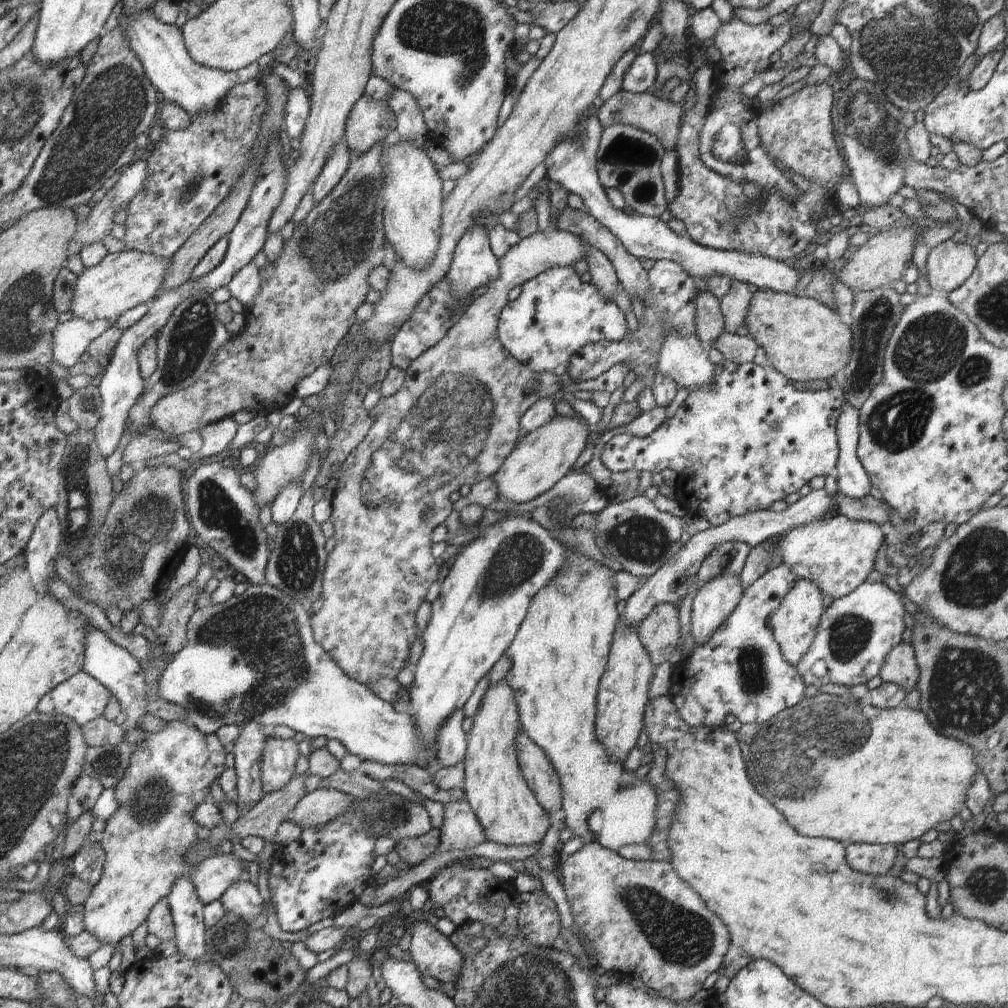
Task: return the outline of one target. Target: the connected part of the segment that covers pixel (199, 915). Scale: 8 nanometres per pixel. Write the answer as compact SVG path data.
M182 876L172 887L170 894L167 896L169 900L169 909L175 926L175 943L178 952L182 953L187 959L192 961L200 961L206 952L205 941L205 924L203 921L203 902L196 894L196 889L191 880L186 876Z

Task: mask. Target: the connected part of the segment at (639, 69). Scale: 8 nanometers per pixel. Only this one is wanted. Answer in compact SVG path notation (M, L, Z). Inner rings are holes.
M654 53L638 55L625 70L622 89L633 93L650 91L656 80L656 68Z

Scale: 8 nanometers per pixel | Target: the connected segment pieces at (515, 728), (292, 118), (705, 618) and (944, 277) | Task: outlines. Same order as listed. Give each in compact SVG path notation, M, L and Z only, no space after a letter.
M507 680L490 683L472 717L472 727L466 734L462 789L484 827L487 840L506 846L541 843L550 826L549 814L528 788L519 767L515 748L520 730L519 710Z
M300 87L288 90L284 120L290 139L302 136L310 109L311 98L306 93L305 88Z
M724 573L711 578L696 592L691 607L691 635L702 646L720 628L743 597L740 577Z
M953 239L932 247L928 255L928 280L933 292L951 293L962 286L976 268L975 249Z

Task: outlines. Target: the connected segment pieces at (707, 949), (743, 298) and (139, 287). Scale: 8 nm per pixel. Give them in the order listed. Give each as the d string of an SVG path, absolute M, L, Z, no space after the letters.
M591 842L584 843L581 848L568 855L562 864L562 882L564 892L566 893L568 902L573 916L573 930L576 933L581 933L586 940L592 944L595 954L592 956L595 965L603 972L614 974L626 980L631 978L640 978L645 987L655 991L660 997L670 999L675 1003L684 1004L686 1000L692 998L696 992L702 990L704 980L717 971L722 964L724 955L728 952L730 939L729 930L724 926L724 923L702 902L700 895L692 890L692 887L684 882L684 879L679 877L679 874L674 870L674 867L669 861L631 861L622 858L617 852L611 851L601 844Z
M732 279L728 292L719 298L727 333L735 333L736 329L743 324L746 313L748 313L752 291L753 287L745 282Z
M122 250L107 254L96 266L85 268L77 275L73 297L69 306L74 319L90 322L96 319L115 321L126 310L142 303L150 303L160 292L164 275L170 264L164 259L150 253Z

